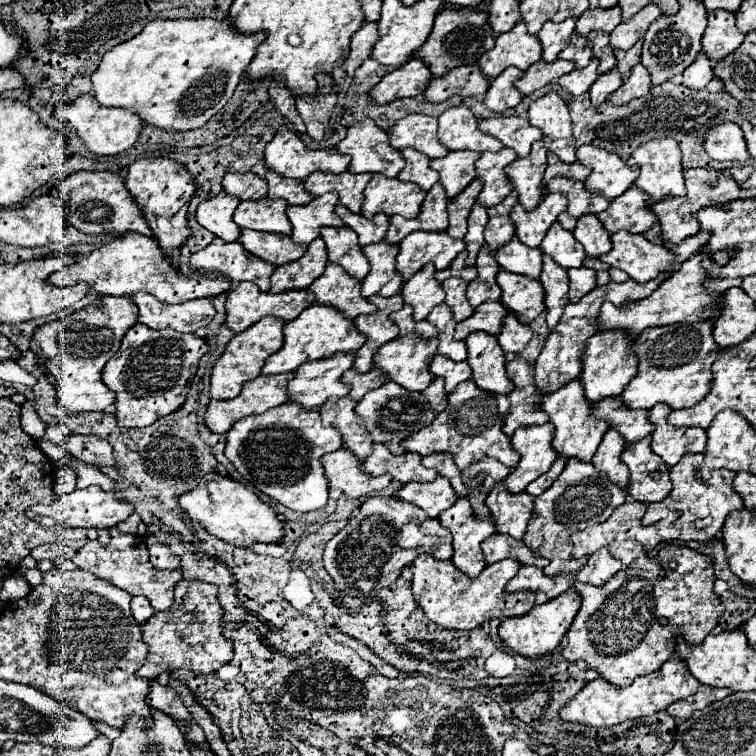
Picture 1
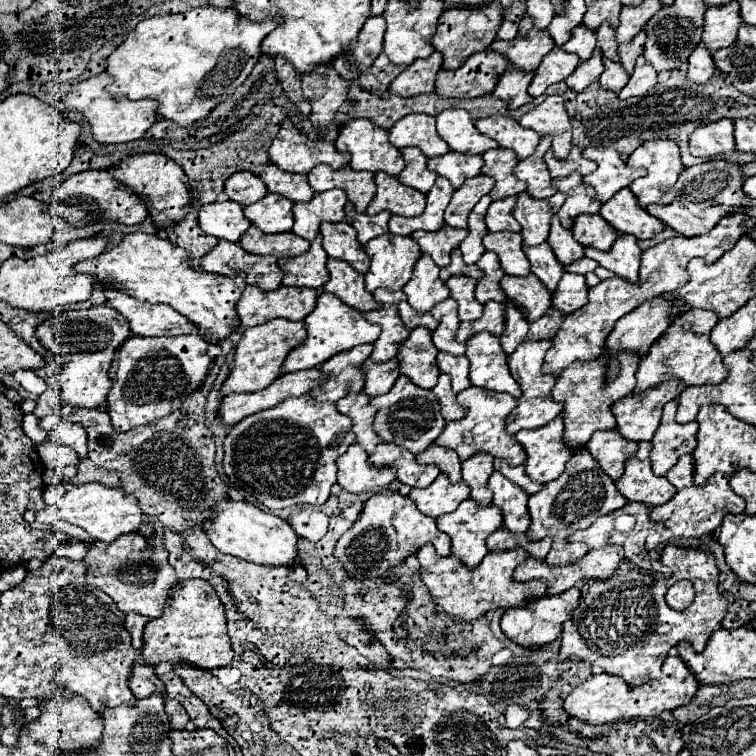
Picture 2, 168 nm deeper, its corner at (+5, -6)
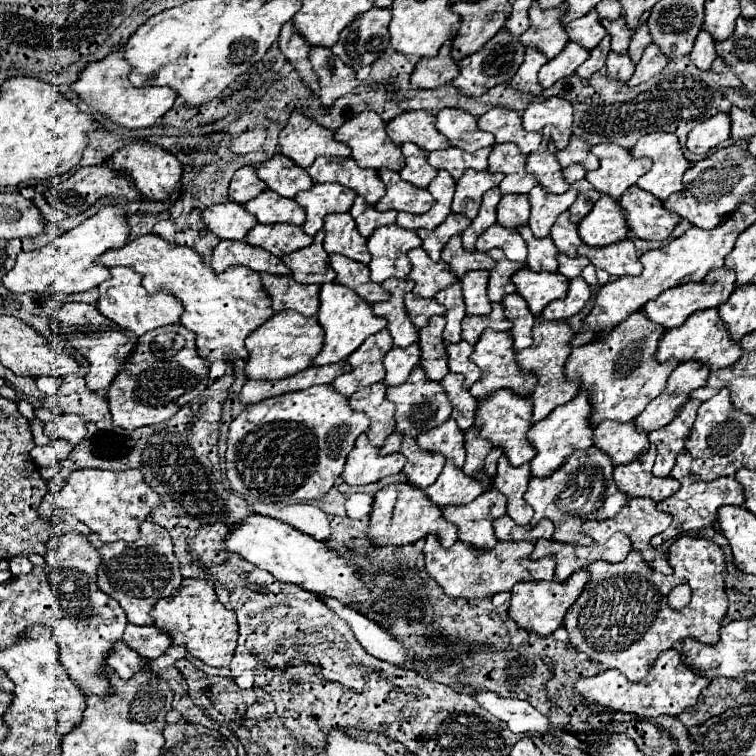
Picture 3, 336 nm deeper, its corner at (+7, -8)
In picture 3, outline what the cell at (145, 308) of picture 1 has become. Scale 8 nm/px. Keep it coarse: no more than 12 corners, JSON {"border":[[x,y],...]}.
{"border":[[123,266],[99,284],[99,312],[137,336],[177,324],[183,306]]}

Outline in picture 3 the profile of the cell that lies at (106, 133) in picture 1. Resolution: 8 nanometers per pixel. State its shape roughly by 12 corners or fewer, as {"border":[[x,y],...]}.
{"border":[[123,44],[71,88],[127,128],[153,126],[175,104],[169,86],[137,88]]}

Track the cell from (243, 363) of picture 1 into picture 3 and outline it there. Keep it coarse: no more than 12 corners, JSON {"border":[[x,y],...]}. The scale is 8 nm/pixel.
{"border":[[283,310],[245,340],[247,378],[311,366],[325,330]]}

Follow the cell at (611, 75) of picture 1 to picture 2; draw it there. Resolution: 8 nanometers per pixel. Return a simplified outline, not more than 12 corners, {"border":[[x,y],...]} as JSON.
{"border":[[605,62],[599,84],[617,94],[629,76],[619,62]]}

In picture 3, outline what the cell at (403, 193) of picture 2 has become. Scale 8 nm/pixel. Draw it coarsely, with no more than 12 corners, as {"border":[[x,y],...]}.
{"border":[[381,168],[387,188],[375,204],[379,212],[423,214],[433,196],[405,182],[399,172]]}

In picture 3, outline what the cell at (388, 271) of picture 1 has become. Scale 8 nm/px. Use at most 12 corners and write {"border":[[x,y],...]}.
{"border":[[397,224],[367,240],[371,280],[407,278],[407,252],[421,246],[415,230]]}

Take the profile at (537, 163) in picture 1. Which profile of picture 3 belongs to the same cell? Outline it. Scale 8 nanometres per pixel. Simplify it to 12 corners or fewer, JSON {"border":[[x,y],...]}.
{"border":[[551,126],[541,130],[543,142],[527,156],[527,172],[555,194],[563,194],[569,184],[563,168],[551,154]]}

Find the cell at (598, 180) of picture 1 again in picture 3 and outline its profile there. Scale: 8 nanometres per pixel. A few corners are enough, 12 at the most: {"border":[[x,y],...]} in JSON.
{"border":[[617,144],[591,152],[601,166],[585,178],[619,198],[651,168]]}

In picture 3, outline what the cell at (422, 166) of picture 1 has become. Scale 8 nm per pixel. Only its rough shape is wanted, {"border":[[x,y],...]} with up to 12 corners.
{"border":[[403,144],[401,176],[427,188],[437,176],[417,144]]}

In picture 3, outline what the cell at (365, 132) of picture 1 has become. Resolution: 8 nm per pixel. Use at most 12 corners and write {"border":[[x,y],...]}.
{"border":[[365,110],[335,130],[361,168],[405,166],[385,122]]}

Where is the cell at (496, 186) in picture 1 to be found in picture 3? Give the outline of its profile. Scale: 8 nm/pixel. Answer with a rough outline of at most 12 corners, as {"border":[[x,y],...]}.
{"border":[[495,144],[489,170],[505,174],[501,194],[527,194],[537,178],[515,144]]}

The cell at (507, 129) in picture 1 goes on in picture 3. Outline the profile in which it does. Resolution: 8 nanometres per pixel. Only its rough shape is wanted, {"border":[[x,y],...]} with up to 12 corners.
{"border":[[491,108],[477,120],[495,142],[513,142],[527,156],[541,132],[527,132],[509,108]]}

